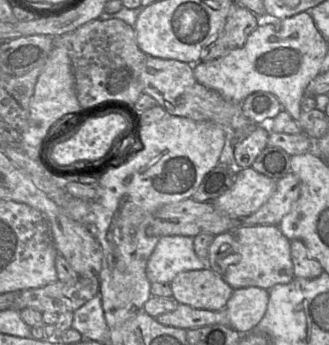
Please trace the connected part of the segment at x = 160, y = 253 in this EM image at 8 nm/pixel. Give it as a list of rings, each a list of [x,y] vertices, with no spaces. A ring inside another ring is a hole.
[[[160,237],[147,266],[146,276],[151,283],[171,283],[181,272],[201,270],[207,262],[198,258],[194,250],[194,237]]]

